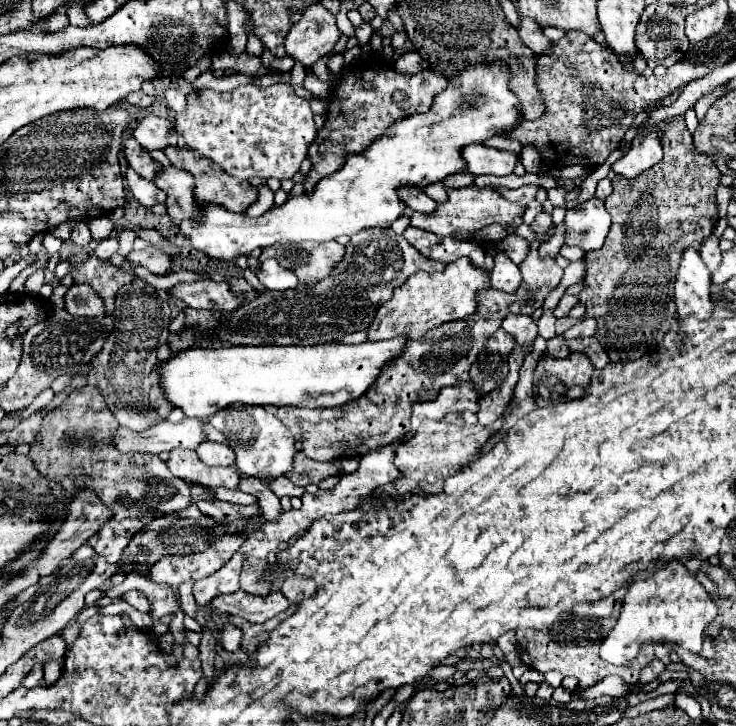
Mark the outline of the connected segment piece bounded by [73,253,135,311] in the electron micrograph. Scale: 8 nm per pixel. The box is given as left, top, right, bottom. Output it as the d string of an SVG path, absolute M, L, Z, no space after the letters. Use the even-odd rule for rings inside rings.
M89 253L89 261L79 265L77 271L73 271L75 283L87 283L91 285L99 297L103 297L107 311L113 311L113 299L117 291L131 283L135 279L133 273L125 273L119 267L111 265L109 261L97 259L93 253Z

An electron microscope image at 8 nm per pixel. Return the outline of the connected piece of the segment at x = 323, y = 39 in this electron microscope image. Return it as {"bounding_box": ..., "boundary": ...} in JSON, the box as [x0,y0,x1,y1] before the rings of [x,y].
{"bounding_box":[285,3,341,67],"boundary":[[[313,3],[289,29],[285,51],[303,67],[311,67],[323,55],[333,51],[339,35],[341,31],[335,25],[335,17],[321,3]]]}

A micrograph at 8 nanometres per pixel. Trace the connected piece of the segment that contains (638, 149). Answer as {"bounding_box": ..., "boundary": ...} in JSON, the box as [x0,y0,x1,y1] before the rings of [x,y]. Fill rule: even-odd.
{"bounding_box":[611,131,663,179],"boundary":[[[651,131],[647,135],[637,135],[631,143],[629,153],[625,153],[619,161],[615,161],[611,165],[611,171],[615,171],[617,175],[623,175],[627,179],[633,179],[633,177],[641,175],[645,169],[659,163],[661,157],[663,157],[663,151],[661,151],[661,143],[657,139],[657,131]]]}

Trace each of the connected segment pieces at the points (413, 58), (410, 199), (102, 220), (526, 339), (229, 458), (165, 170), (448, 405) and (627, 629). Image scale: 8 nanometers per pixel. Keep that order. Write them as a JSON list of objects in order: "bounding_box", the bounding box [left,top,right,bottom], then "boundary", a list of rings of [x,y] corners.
[{"bounding_box":[393,51,432,74],"boundary":[[[417,51],[403,53],[393,65],[395,65],[395,71],[397,71],[397,73],[405,73],[405,67],[411,67],[411,73],[413,74],[432,67],[432,64],[430,64],[427,59],[423,59]]]},{"bounding_box":[397,185,437,213],"boundary":[[[405,185],[405,189],[397,189],[397,195],[401,197],[401,201],[405,201],[407,207],[417,209],[421,213],[431,213],[435,209],[435,205],[437,205],[431,197],[425,195],[423,189],[409,187],[409,185]]]},{"bounding_box":[88,216,115,242],"boundary":[[[104,216],[88,221],[88,227],[91,231],[92,239],[99,242],[110,236],[115,228],[115,223],[107,216]]]},{"bounding_box":[501,315,537,345],"boundary":[[[507,315],[501,327],[521,345],[531,345],[537,337],[537,325],[533,323],[531,315]]]},{"bounding_box":[197,441,235,467],"boundary":[[[205,441],[205,445],[197,449],[197,455],[205,465],[213,465],[213,467],[229,467],[235,463],[233,449],[213,441]]]},{"bounding_box":[153,165,197,223],"boundary":[[[161,165],[161,173],[157,173],[153,183],[167,193],[167,207],[173,223],[197,215],[197,203],[193,197],[193,175],[189,171],[177,169],[173,165]]]},{"bounding_box":[413,381,481,421],"boundary":[[[471,381],[453,385],[453,387],[443,387],[439,397],[435,401],[429,403],[417,403],[413,407],[413,411],[419,413],[419,419],[433,419],[433,421],[441,421],[447,413],[451,411],[479,411],[479,401],[481,395],[477,393],[477,389],[473,389]]]},{"bounding_box":[601,559,717,665],"boundary":[[[669,559],[647,579],[631,581],[623,597],[621,615],[607,639],[601,643],[601,657],[613,665],[625,665],[637,657],[641,641],[675,641],[691,653],[701,651],[703,629],[717,615],[717,605],[697,577],[679,559]]]}]

